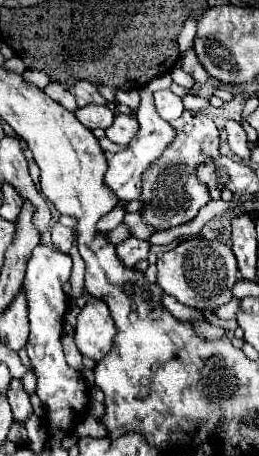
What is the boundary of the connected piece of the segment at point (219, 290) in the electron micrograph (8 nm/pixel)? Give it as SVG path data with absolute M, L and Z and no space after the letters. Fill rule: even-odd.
M208 239L186 241L172 251L166 251L158 257L158 285L178 299L182 305L194 309L214 311L216 307L232 299L232 287L236 283L238 265L232 249L228 245L212 243Z

